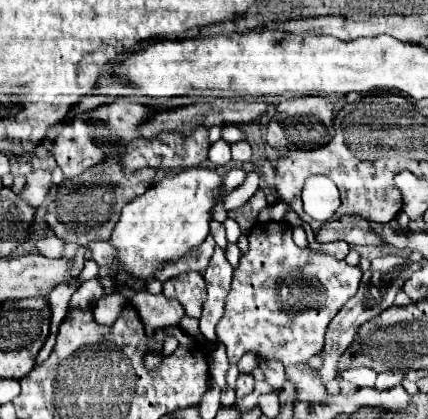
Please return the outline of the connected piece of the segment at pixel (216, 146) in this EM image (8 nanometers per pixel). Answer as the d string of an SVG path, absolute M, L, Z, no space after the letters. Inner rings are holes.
M221 139L212 144L208 151L208 159L216 166L228 164L231 161L230 144Z

